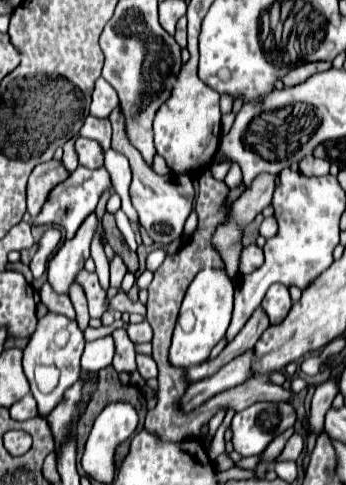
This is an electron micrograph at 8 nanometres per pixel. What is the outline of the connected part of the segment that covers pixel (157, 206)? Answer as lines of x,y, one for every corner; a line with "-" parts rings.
116,108
110,114
110,122
112,122
112,148
114,150
126,150
126,156
130,160
132,166
132,184
130,184
130,198
132,204
138,212
140,224
142,228
150,234
150,238
156,244
170,244
172,240
182,236
182,228
186,218
192,212
192,202
194,202
194,186
190,176
184,174
168,174
168,176
158,176
144,160
142,156
138,156
136,148
130,148
130,142
126,140
126,132
124,132
124,124
122,124
122,112
120,108

